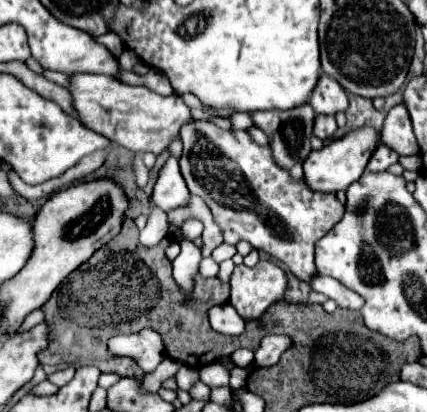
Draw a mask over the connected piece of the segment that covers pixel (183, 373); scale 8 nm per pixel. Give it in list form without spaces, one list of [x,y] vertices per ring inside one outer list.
[[[184,365],[178,373],[176,373],[176,381],[178,381],[178,389],[188,391],[196,381],[200,381],[200,371],[194,367]]]

